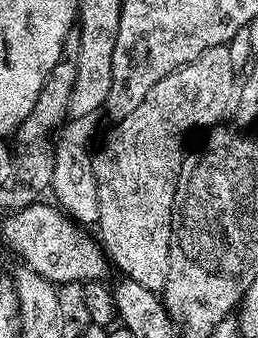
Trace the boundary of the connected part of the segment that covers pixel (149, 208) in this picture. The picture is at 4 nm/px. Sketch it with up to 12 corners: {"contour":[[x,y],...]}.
{"contour":[[225,44],[161,78],[94,157],[97,236],[162,293],[190,132],[232,107]]}

